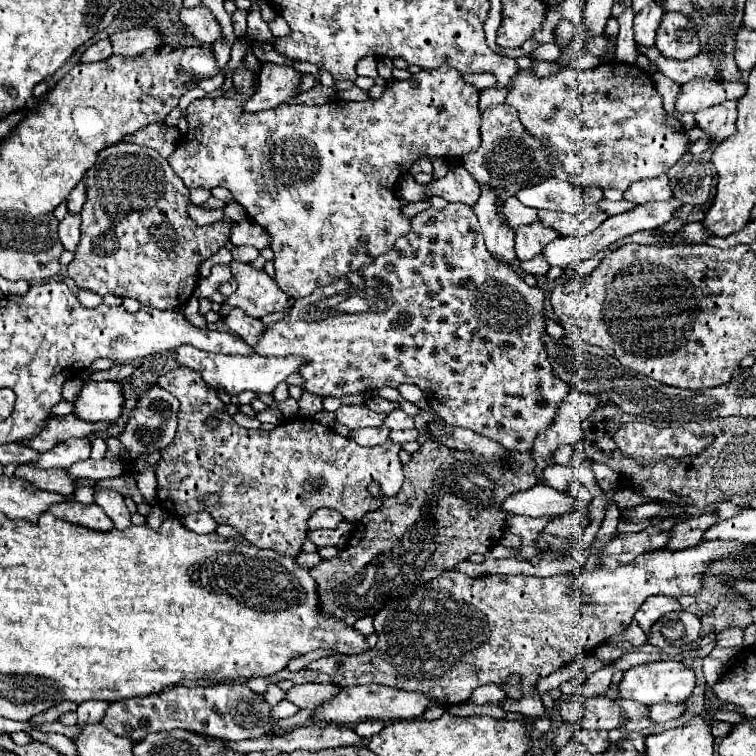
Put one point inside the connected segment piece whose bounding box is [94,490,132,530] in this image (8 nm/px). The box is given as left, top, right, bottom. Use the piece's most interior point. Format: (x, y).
(113, 502)

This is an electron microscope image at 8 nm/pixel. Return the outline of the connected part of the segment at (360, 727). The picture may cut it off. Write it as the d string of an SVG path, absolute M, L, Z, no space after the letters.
M366 720L366 722L356 724L356 734L362 736L362 738L370 738L370 736L378 734L382 728L384 728L382 722L378 722L378 720Z

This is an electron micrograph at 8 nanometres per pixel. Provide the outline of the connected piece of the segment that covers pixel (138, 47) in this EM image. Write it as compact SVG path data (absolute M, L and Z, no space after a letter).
M142 28L116 32L108 40L112 44L112 52L118 56L126 56L126 58L138 56L148 48L156 50L160 46L158 34L154 34L154 30L142 30Z

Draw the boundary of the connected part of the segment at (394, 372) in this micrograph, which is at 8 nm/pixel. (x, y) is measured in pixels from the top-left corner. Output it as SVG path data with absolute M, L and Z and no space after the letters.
M448 204L444 210L428 208L428 210L420 212L418 216L414 216L412 230L406 236L398 238L398 242L390 254L384 254L374 264L370 264L358 272L350 272L346 278L340 278L326 286L320 286L318 290L314 290L314 294L296 300L294 308L286 314L286 318L268 326L264 330L264 334L258 338L258 344L252 346L252 350L262 356L306 358L308 362L302 364L298 370L298 376L304 380L302 388L312 394L318 394L322 398L344 396L344 394L354 394L354 392L362 392L368 388L382 388L382 386L396 388L398 384L404 384L404 382L418 384L422 388L422 392L428 396L430 406L446 420L446 424L470 428L478 434L484 434L484 436L496 440L498 444L506 446L512 452L528 452L528 450L532 450L532 444L538 438L540 430L548 430L552 426L560 404L566 400L566 394L570 392L568 384L554 376L552 366L546 360L546 350L542 346L542 334L544 334L544 292L540 288L524 284L524 280L516 274L516 270L512 266L494 262L494 258L490 258L490 254L484 246L482 232L478 230L478 218L470 206Z

